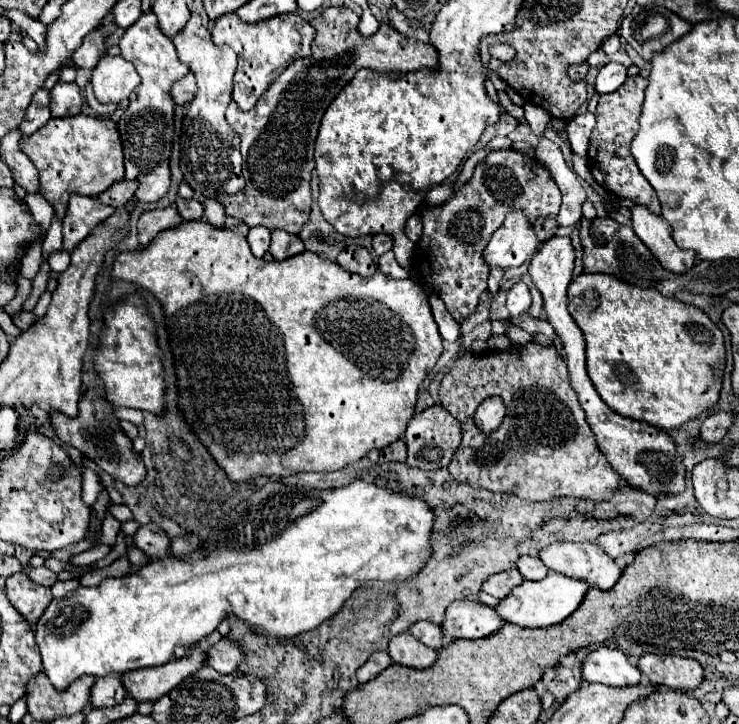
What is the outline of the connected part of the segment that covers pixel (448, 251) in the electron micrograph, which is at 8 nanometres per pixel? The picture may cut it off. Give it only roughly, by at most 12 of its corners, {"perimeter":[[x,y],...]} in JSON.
{"perimeter":[[490,151],[420,213],[412,267],[450,315],[474,313],[506,213],[558,213],[536,157]]}

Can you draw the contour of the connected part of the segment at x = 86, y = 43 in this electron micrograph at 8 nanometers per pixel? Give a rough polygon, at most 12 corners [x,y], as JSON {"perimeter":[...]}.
{"perimeter":[[112,15],[88,33],[72,59],[78,67],[96,67],[104,41],[116,31]]}

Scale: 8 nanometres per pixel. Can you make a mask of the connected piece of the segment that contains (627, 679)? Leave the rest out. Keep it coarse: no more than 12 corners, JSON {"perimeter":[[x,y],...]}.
{"perimeter":[[600,647],[582,665],[584,681],[636,685],[642,673],[620,651]]}

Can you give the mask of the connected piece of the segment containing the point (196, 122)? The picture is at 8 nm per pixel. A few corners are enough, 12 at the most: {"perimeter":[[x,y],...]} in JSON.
{"perimeter":[[198,13],[174,37],[196,77],[180,169],[198,199],[244,189],[226,123],[236,53]]}

